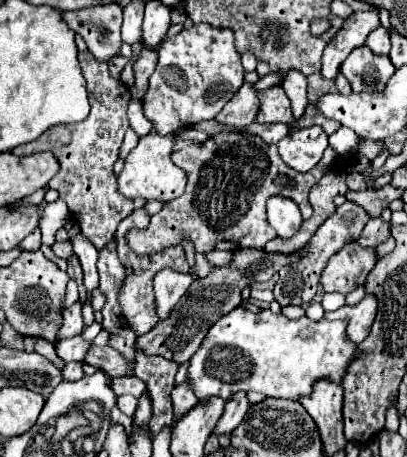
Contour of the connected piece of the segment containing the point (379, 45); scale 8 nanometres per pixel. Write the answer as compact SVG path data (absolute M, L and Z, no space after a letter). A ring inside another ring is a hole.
M378 26L376 30L372 30L372 34L366 38L366 46L374 52L374 54L388 54L390 52L390 34L384 26Z

